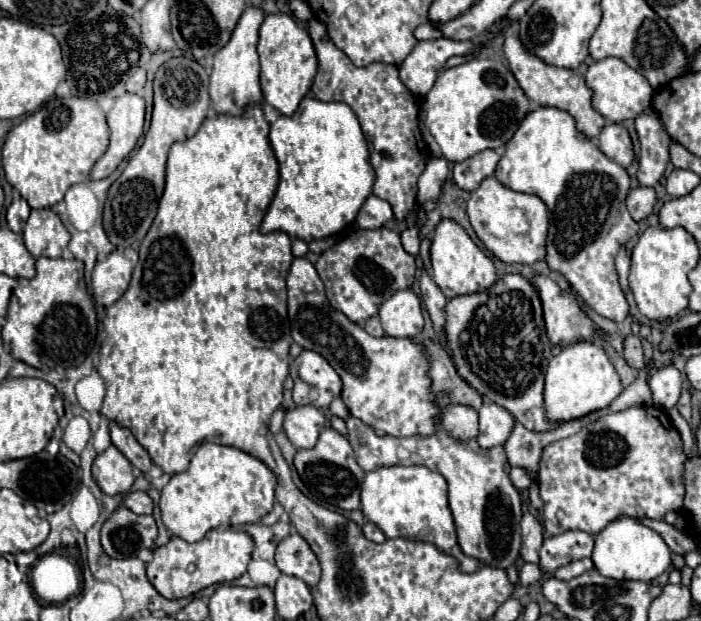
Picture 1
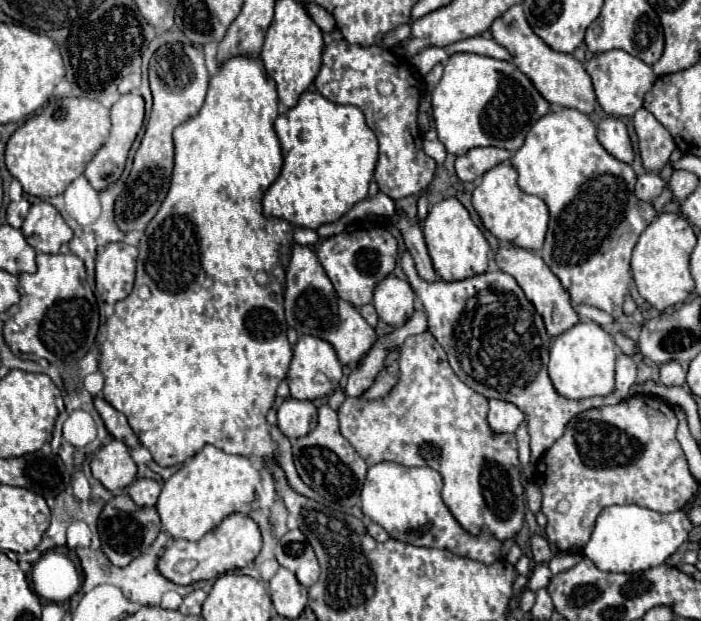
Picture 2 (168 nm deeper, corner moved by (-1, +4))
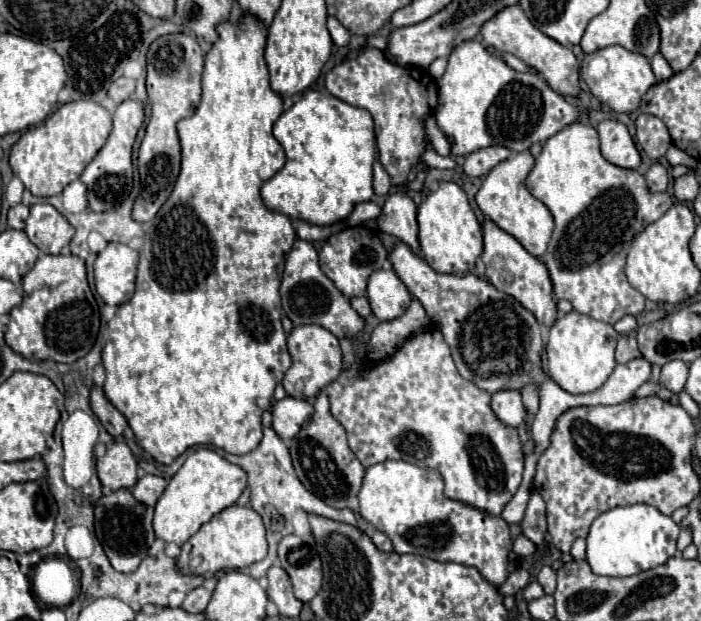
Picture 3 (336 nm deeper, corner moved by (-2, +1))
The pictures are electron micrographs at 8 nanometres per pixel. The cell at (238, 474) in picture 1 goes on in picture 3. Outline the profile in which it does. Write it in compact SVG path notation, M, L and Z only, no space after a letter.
M196 449L180 471L170 479L162 497L156 503L154 513L154 531L156 537L166 543L184 545L204 523L208 523L214 515L224 511L226 507L236 505L242 491L248 487L248 475L242 467L226 461L212 449Z

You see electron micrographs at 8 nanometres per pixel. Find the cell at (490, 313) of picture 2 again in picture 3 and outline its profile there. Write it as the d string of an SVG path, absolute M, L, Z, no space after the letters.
M400 243L390 253L392 267L396 275L402 279L402 283L408 287L414 299L422 303L430 319L436 323L440 333L444 335L446 343L450 345L452 359L458 367L458 373L464 379L470 379L478 389L486 393L502 391L502 389L522 389L526 383L538 383L538 395L540 395L540 409L538 417L532 423L532 441L534 449L530 455L526 455L524 463L524 479L512 497L512 501L504 507L502 519L506 523L520 523L524 519L524 511L532 493L532 479L536 473L536 463L550 445L550 435L556 427L556 421L562 413L574 407L596 407L596 405L618 405L634 397L634 391L648 381L650 377L650 363L644 357L632 359L624 365L616 365L608 381L594 393L584 395L572 395L566 393L562 387L558 387L542 369L542 353L544 343L540 335L540 323L536 317L522 307L512 295L506 295L504 291L498 291L488 279L478 277L474 273L468 275L442 275L436 273L422 257L416 257L408 245Z

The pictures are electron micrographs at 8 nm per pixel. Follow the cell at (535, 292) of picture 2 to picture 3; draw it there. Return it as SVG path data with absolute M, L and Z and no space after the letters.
M486 221L482 231L484 231L484 251L482 251L480 259L486 265L488 281L496 289L518 299L528 311L532 311L536 315L536 319L540 323L544 323L546 327L552 327L554 319L558 315L558 307L556 307L554 289L550 283L550 275L546 271L546 265L538 257L530 255L512 235L508 235L500 227L496 227L492 221Z

